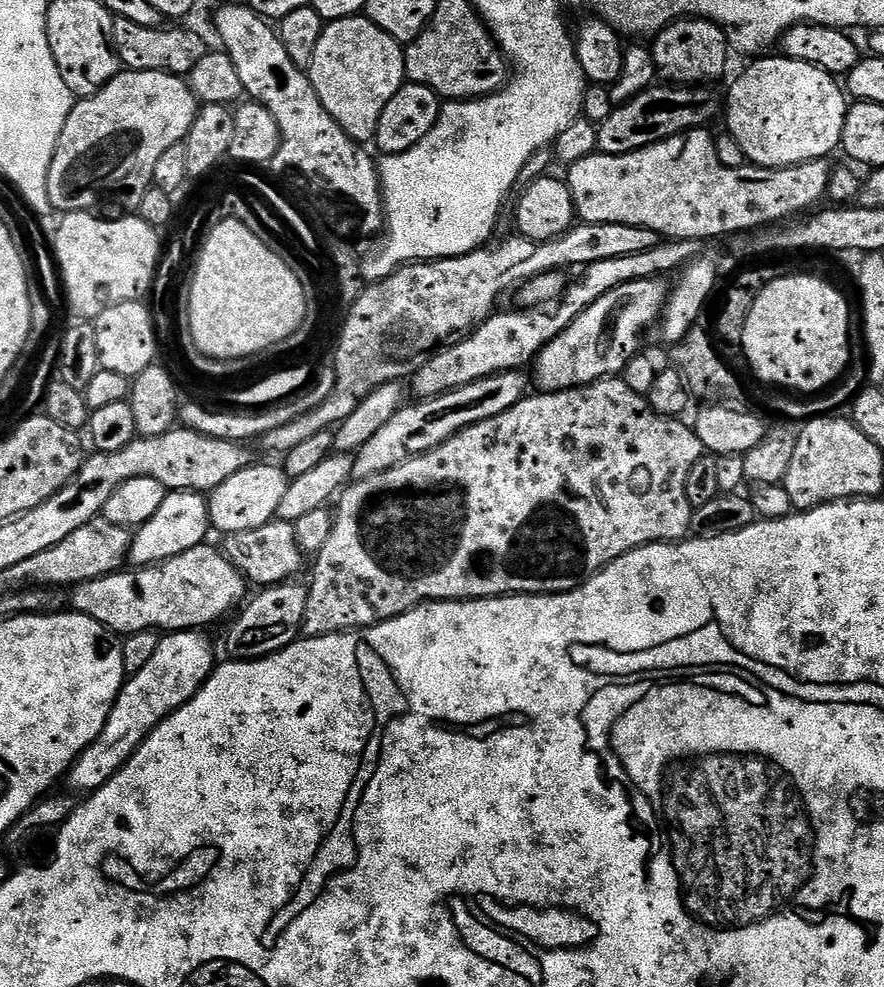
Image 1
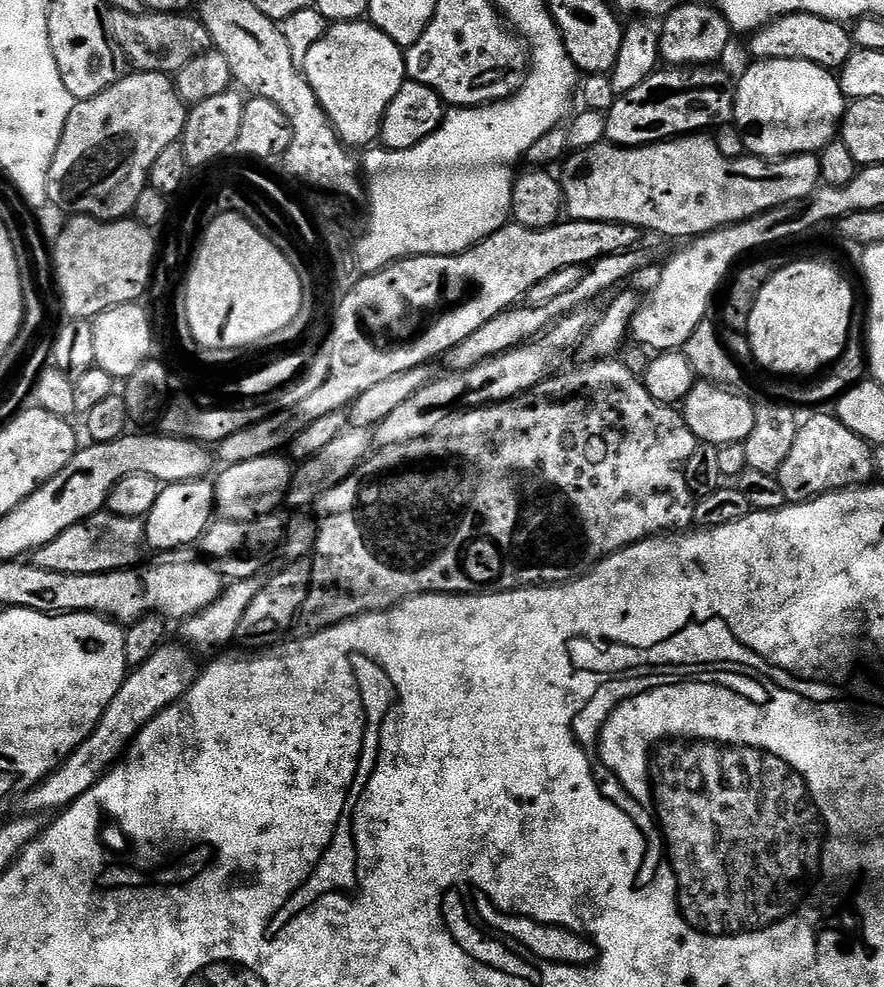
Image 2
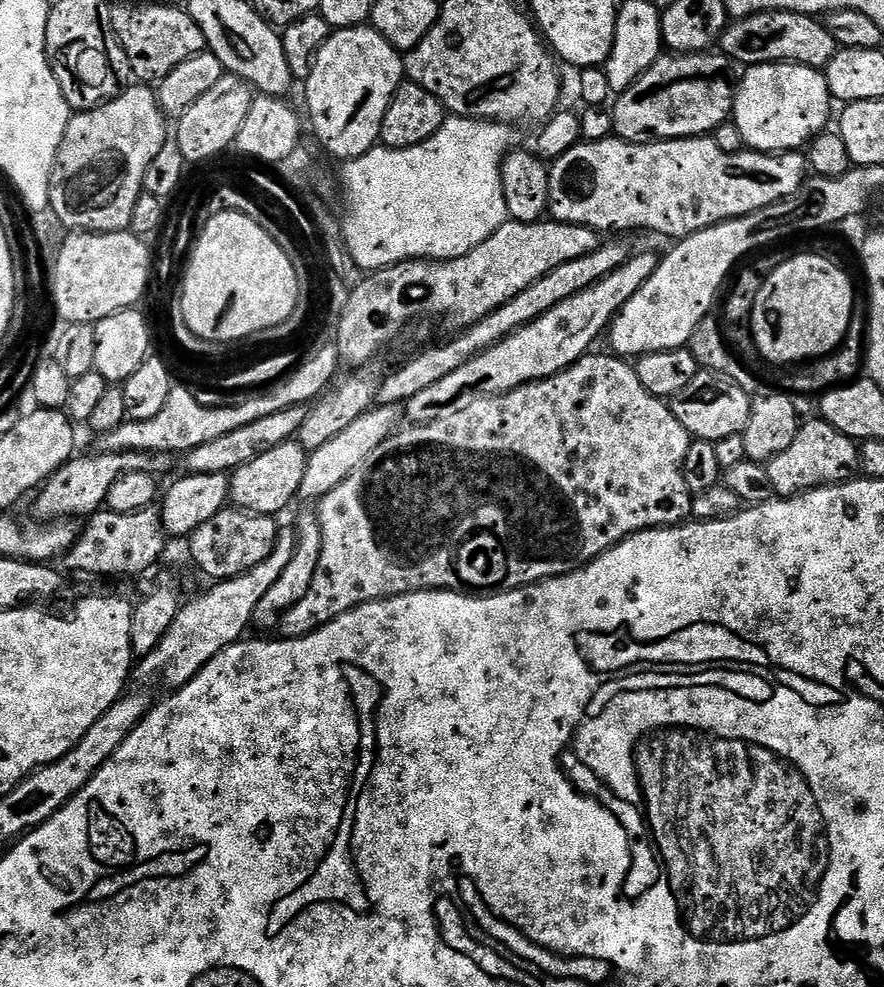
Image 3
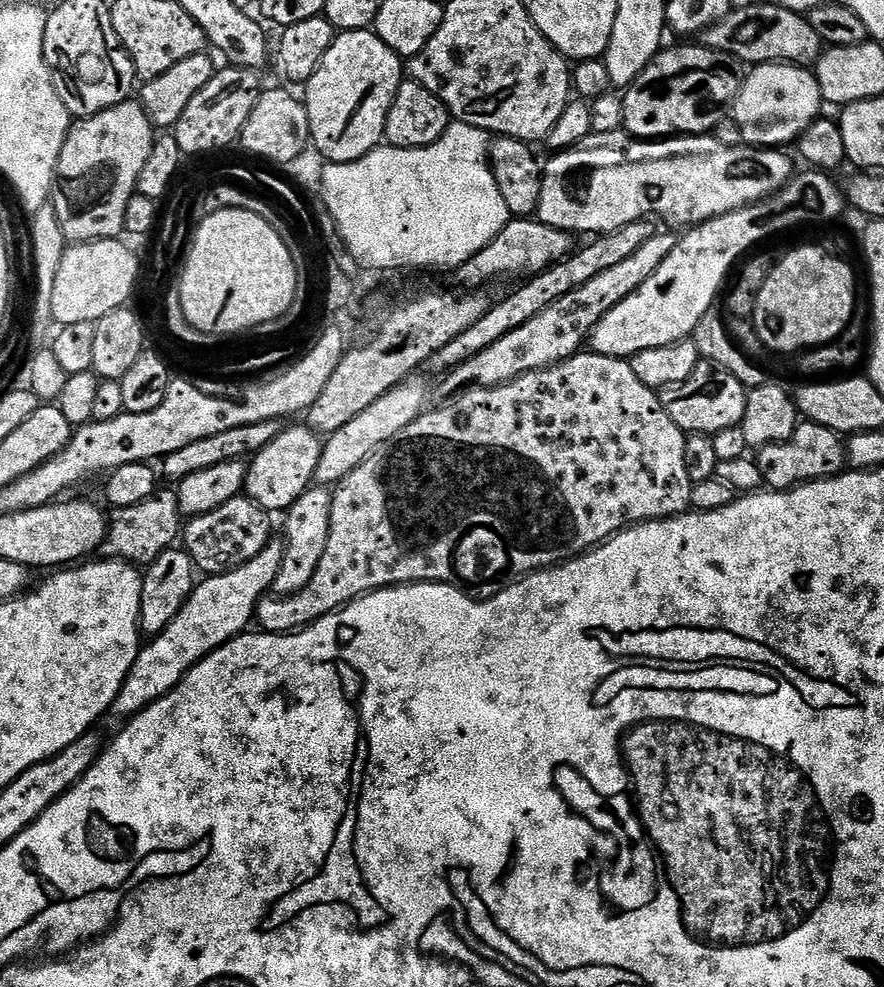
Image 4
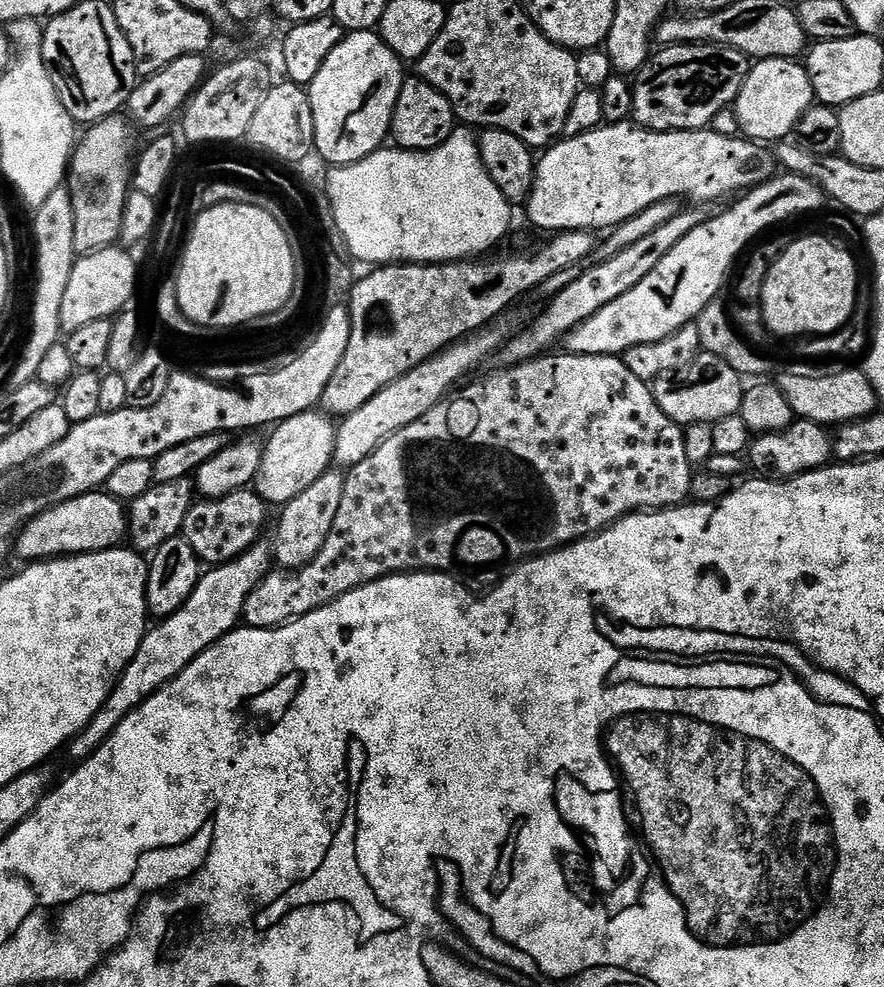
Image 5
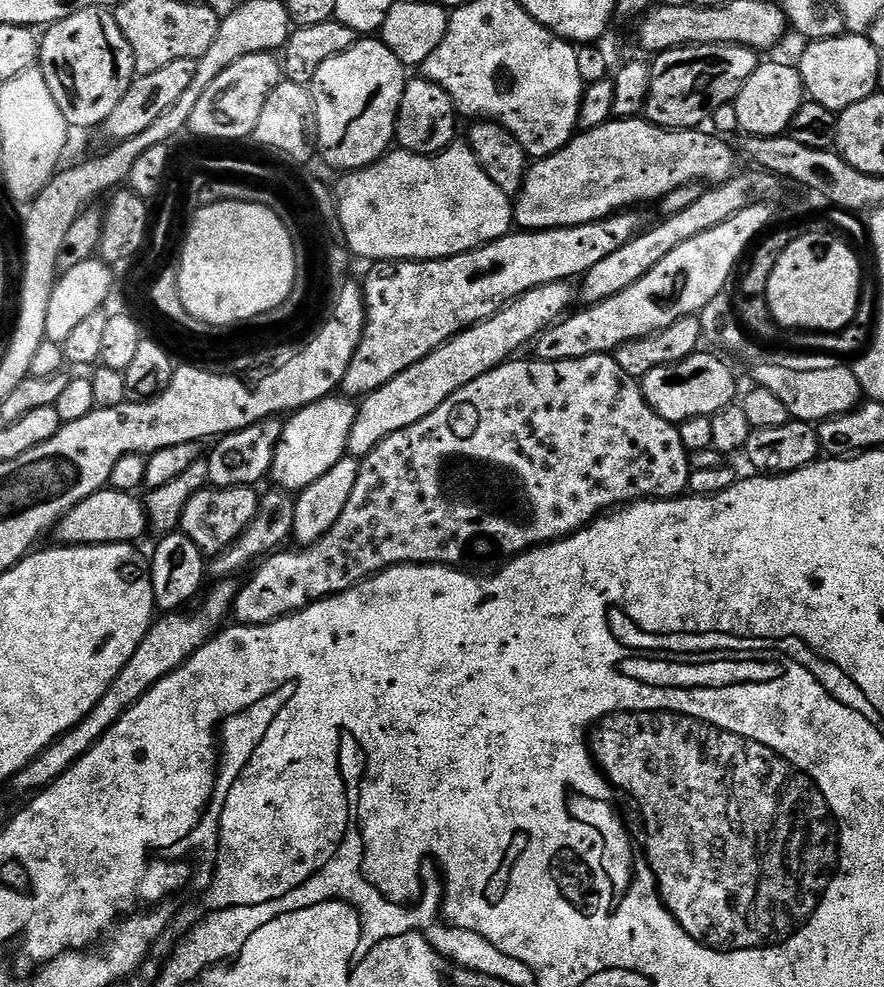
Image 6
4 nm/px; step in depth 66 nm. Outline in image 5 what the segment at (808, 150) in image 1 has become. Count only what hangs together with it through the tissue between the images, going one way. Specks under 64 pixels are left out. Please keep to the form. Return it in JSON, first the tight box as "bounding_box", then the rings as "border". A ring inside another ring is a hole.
{"bounding_box":[734,60,816,142],"border":[[[757,60],[755,63],[749,67],[748,77],[742,82],[742,90],[738,94],[736,103],[734,105],[734,111],[738,122],[740,123],[741,133],[747,139],[753,142],[768,142],[764,140],[772,140],[771,142],[780,142],[785,138],[791,137],[796,130],[796,123],[802,118],[802,114],[806,114],[806,110],[813,107],[814,101],[816,100],[816,95],[812,89],[812,83],[810,82],[810,74],[808,73],[807,67],[803,63],[797,62],[796,60]]]}

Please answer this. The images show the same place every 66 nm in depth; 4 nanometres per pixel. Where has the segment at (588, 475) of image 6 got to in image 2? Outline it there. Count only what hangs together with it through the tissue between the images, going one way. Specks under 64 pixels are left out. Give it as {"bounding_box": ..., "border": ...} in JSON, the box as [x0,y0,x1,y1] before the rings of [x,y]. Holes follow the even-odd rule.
{"bounding_box":[299,358,696,634],"border":[[[609,358],[585,363],[580,366],[584,368],[576,368],[573,372],[561,371],[513,400],[464,412],[434,430],[434,434],[398,446],[381,448],[369,455],[341,484],[323,492],[314,505],[316,550],[311,557],[312,581],[306,602],[302,602],[299,631],[302,630],[304,634],[321,632],[333,628],[335,624],[363,616],[365,612],[384,612],[403,600],[409,600],[411,596],[470,596],[568,584],[580,579],[590,566],[602,563],[608,556],[639,540],[691,529],[696,500],[690,494],[690,486],[686,486],[684,467],[696,449],[696,435],[673,405],[659,404],[650,398],[643,379],[618,361]]]}

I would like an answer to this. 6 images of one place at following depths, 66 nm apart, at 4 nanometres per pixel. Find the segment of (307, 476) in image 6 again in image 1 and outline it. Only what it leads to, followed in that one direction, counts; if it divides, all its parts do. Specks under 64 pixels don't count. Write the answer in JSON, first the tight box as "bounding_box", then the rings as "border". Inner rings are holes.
{"bounding_box":[207,462,290,534],"border":[[[253,462],[247,468],[238,470],[234,478],[226,478],[222,486],[218,486],[207,497],[208,518],[213,529],[220,534],[258,530],[258,526],[266,526],[277,519],[276,511],[282,503],[290,481],[283,467],[272,464]]]}

